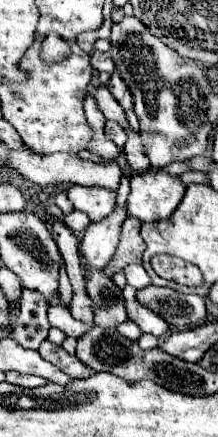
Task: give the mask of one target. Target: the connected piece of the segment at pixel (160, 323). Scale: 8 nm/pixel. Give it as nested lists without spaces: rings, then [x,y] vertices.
[[[129,285],[123,287],[123,297],[125,297],[125,305],[127,305],[127,315],[131,321],[135,321],[139,325],[139,329],[143,333],[151,333],[155,337],[161,337],[167,333],[169,325],[153,311],[149,311],[147,307],[139,305],[135,299],[135,289],[131,289]]]

